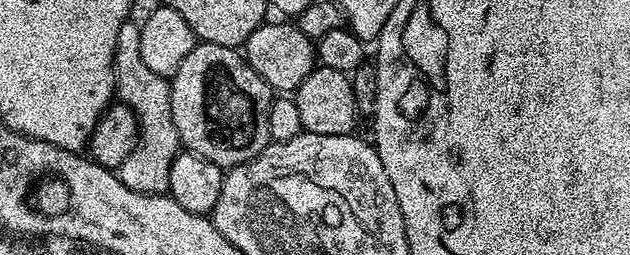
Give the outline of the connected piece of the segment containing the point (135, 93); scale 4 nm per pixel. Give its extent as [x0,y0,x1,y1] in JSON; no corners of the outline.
[114,22,180,193]

